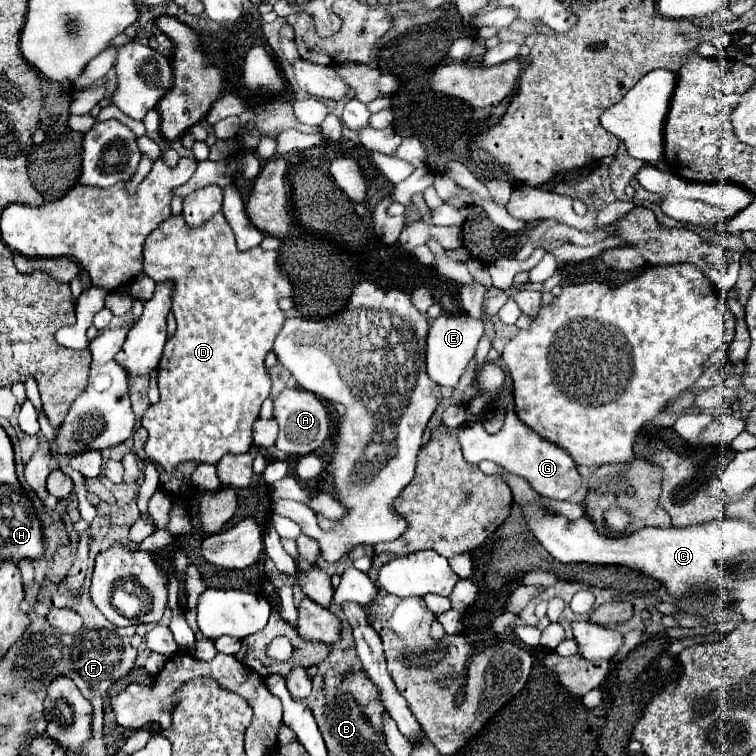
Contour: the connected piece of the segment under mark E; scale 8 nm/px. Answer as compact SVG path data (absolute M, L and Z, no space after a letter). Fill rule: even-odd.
M463 314L463 316L439 316L439 318L431 320L429 336L427 336L427 344L425 344L427 374L431 376L431 380L437 382L439 386L455 388L467 362L475 354L475 348L477 348L479 338L483 336L483 330L485 330L485 322L477 320L473 316L467 316L467 314Z

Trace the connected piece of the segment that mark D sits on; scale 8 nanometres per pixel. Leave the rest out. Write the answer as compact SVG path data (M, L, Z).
M219 212L197 230L189 230L183 216L169 216L147 236L143 256L143 272L155 282L161 280L161 264L167 264L163 280L175 282L171 312L177 320L177 332L167 340L159 362L161 400L155 406L149 406L141 420L149 432L143 448L145 456L163 470L175 470L177 464L185 460L217 464L225 454L249 452L253 446L251 426L259 418L263 400L271 392L271 378L265 372L263 360L273 348L273 340L285 320L277 302L279 298L293 294L291 282L279 270L279 252L265 252L261 248L239 252L235 236Z

